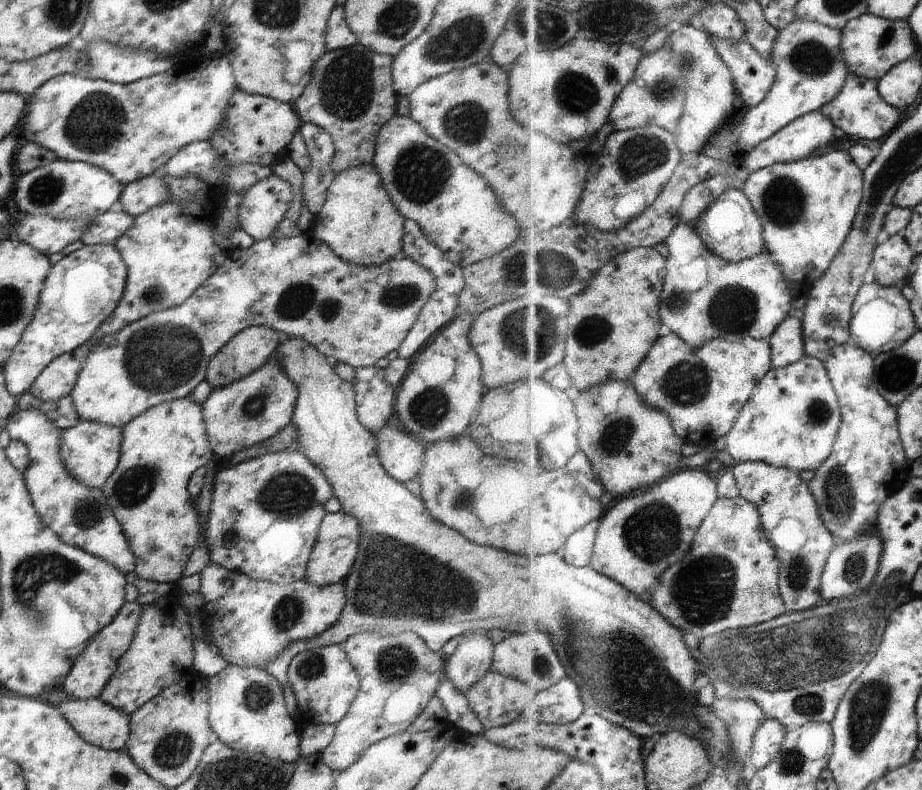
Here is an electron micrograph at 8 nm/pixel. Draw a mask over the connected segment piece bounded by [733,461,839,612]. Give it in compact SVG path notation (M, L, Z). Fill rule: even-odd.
M746 461L735 464L733 471L737 476L742 496L759 506L763 516L764 528L782 559L781 593L787 602L788 610L790 612L802 612L802 610L808 610L808 608L816 608L816 606L822 604L820 600L822 600L823 588L820 576L824 574L829 558L839 542L823 519L819 499L813 493L810 483L802 480L800 471L777 467L762 461Z

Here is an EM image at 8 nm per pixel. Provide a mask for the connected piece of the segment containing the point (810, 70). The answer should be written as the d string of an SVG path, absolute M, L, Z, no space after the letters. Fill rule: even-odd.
M803 17L781 31L773 52L777 79L768 98L751 109L742 123L738 142L744 151L751 153L798 118L824 110L842 94L852 75L843 52L843 36L841 30Z

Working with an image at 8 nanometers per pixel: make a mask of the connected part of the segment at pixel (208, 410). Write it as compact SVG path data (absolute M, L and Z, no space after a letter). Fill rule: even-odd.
M274 356L249 376L214 388L201 404L210 448L221 459L273 438L291 424L296 400L298 388Z

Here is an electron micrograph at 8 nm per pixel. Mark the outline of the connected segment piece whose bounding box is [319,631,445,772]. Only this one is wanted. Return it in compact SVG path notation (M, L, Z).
M411 631L400 634L362 632L341 645L360 680L354 702L339 724L334 739L319 756L333 772L347 770L376 742L409 731L426 709L445 678L445 659L434 654L424 640Z

